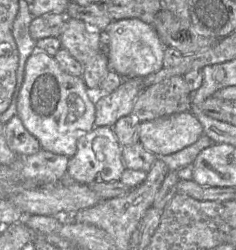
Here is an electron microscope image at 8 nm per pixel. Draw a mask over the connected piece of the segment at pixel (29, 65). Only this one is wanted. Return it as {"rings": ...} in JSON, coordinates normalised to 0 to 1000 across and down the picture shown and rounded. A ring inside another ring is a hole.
{"rings":[[[153,200],[114,240],[102,324],[72,412],[72,460],[102,508],[165,564],[174,600],[309,628],[331,556],[403,508],[394,380],[347,308],[267,284],[229,228]]]}

